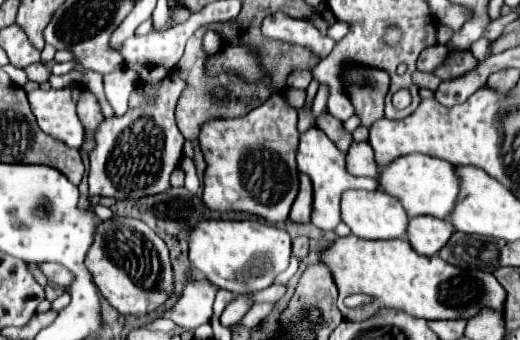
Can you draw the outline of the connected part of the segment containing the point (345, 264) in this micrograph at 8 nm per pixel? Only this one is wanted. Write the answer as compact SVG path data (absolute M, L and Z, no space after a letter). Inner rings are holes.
M348 235L322 249L318 257L332 273L340 293L338 309L348 321L364 321L380 307L402 309L408 315L422 319L468 319L474 317L482 307L504 307L504 289L492 273L462 271L446 261L440 261L436 255L418 255L404 239L366 241ZM350 293L364 293L372 297L372 301L366 303L364 309L348 309L342 301Z

